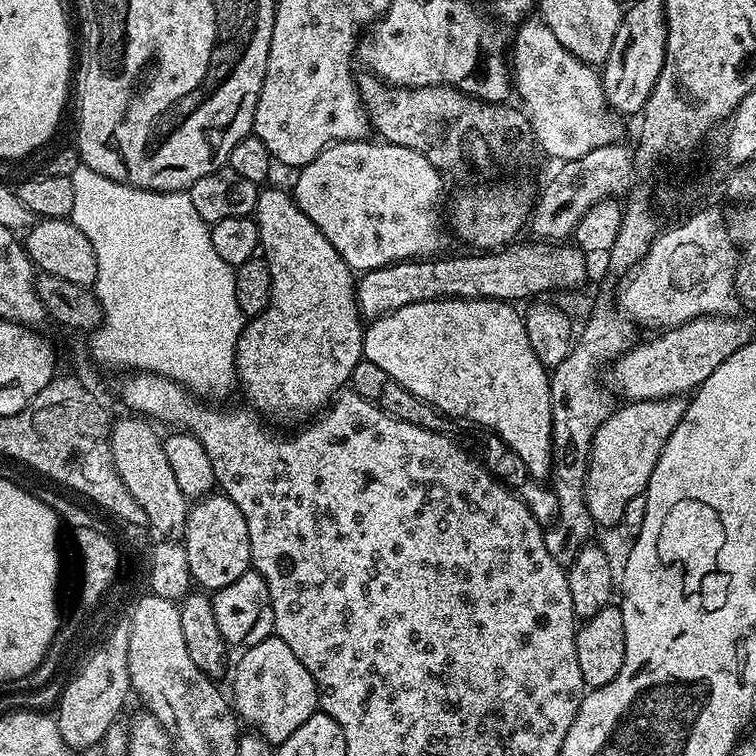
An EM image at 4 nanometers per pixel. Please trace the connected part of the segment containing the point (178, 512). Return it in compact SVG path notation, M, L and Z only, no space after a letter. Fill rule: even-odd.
M128 414L125 420L120 420L117 424L115 421L111 425L108 437L112 461L118 470L118 478L122 478L134 502L142 506L142 511L148 519L147 527L156 528L157 537L180 538L183 537L188 521L190 500L182 494L182 489L170 471L170 462L166 462L166 450L161 433L156 433L151 426L153 427L147 419L136 414Z

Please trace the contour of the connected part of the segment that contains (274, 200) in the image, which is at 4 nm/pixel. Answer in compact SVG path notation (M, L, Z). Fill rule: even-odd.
M268 187L260 188L254 219L260 235L262 258L268 263L272 285L266 310L251 317L238 338L234 376L238 388L249 400L247 403L257 413L265 417L292 415L312 418L327 408L333 397L351 381L354 366L358 366L364 354L365 325L356 304L353 269L340 257L338 250L330 246L322 230L302 214L289 193L287 196L280 188Z

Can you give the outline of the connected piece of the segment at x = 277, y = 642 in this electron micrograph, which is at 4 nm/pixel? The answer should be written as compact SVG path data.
M276 635L267 636L262 642L243 649L239 653L240 661L232 672L232 692L230 700L234 711L249 729L259 732L263 740L278 746L306 722L318 710L320 699L316 693L316 683L298 662L294 650L282 642Z

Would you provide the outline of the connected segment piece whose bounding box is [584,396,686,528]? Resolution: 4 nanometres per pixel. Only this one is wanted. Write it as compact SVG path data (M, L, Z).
M684 396L624 402L598 426L588 450L588 473L584 479L584 502L593 525L601 524L604 528L619 525L627 504L648 491L650 474L654 474L666 442L674 434L674 426L682 422L685 407Z

